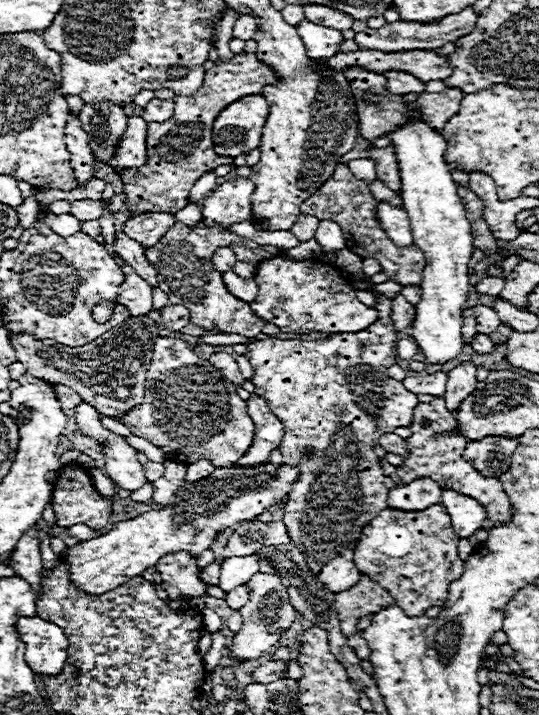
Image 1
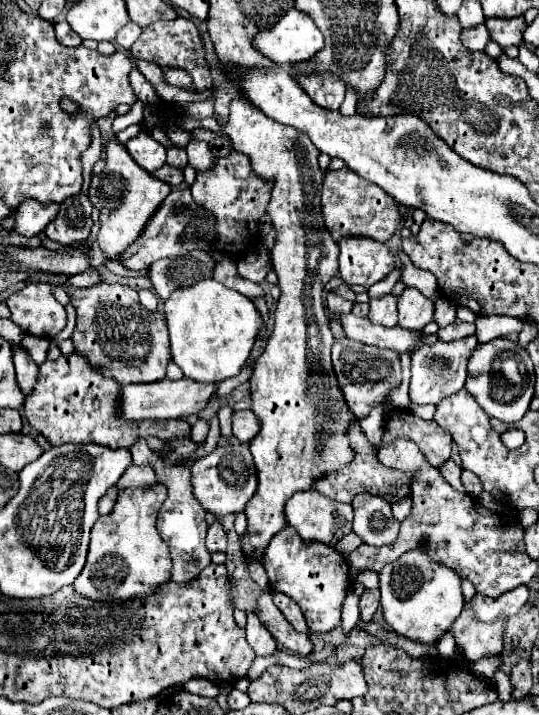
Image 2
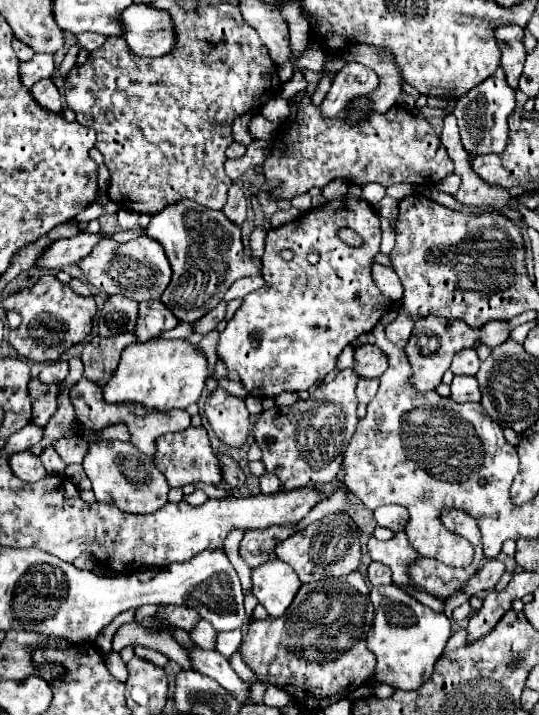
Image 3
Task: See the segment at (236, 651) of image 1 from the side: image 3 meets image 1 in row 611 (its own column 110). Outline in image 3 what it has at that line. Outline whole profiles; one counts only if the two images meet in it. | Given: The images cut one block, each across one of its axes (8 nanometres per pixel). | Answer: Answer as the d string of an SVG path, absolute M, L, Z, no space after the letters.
M142 236L142 238L126 242L126 244L120 244L120 242L114 242L108 238L104 242L96 244L96 248L78 262L78 268L86 276L86 280L92 286L96 286L100 292L104 292L108 296L122 294L122 296L134 298L138 302L158 300L160 294L166 290L170 276L172 276L172 268L170 268L164 248L150 236Z

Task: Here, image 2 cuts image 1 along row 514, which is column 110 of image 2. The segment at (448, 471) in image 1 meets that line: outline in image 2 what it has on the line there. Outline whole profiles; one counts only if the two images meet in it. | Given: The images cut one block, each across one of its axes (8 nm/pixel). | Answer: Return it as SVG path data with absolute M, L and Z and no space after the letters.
M112 486L112 488L100 498L100 502L98 502L98 510L100 510L100 514L108 514L108 512L114 508L116 498L118 498L118 488Z

